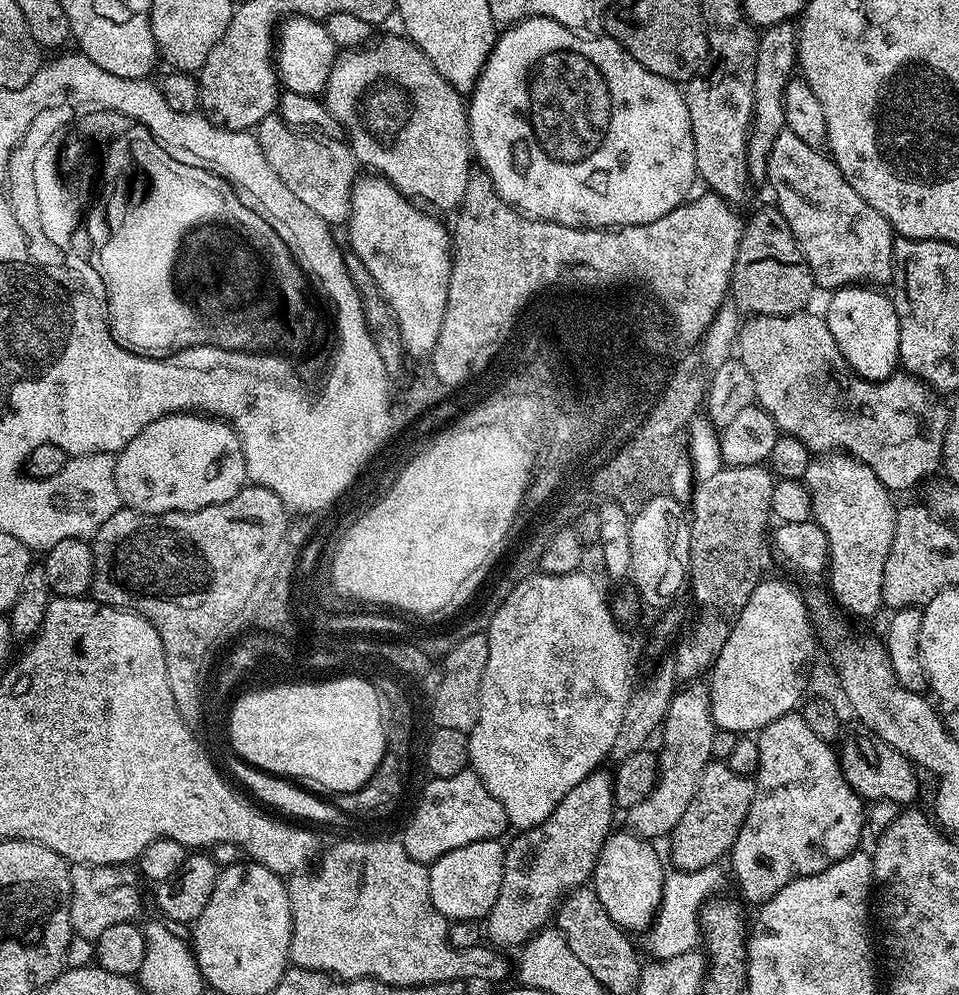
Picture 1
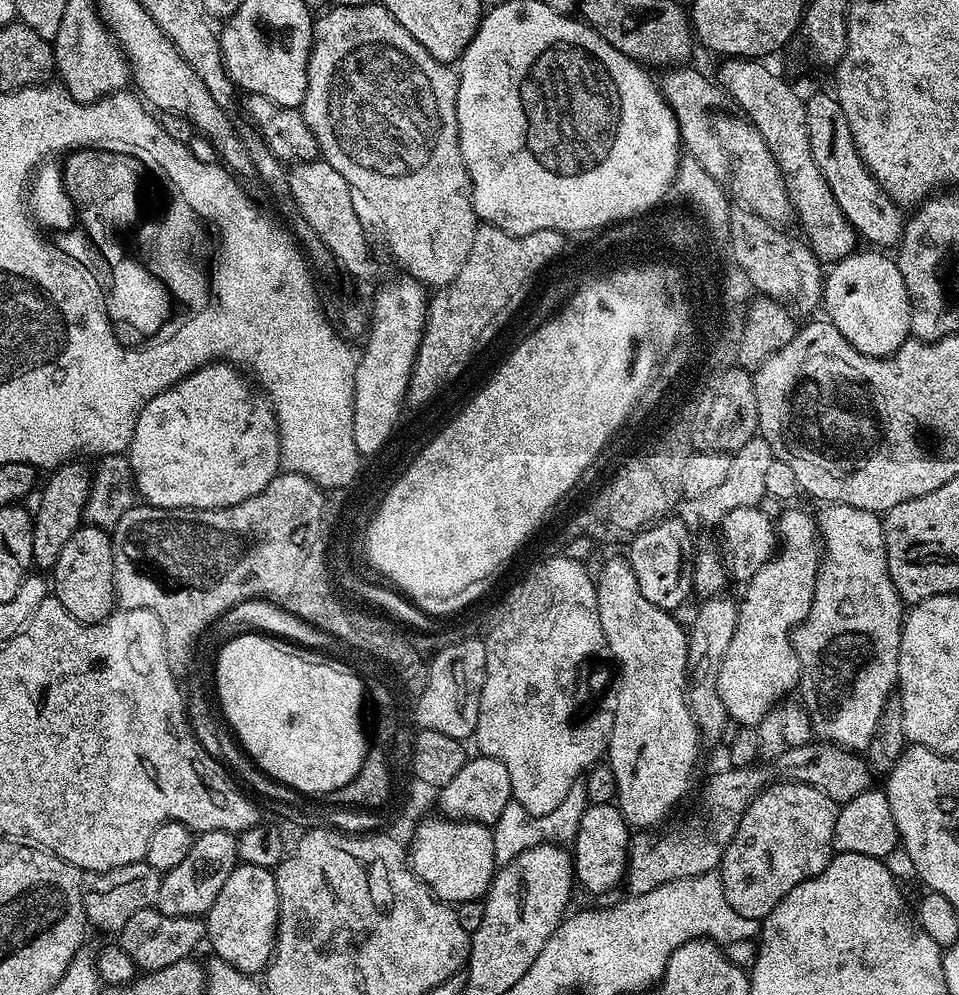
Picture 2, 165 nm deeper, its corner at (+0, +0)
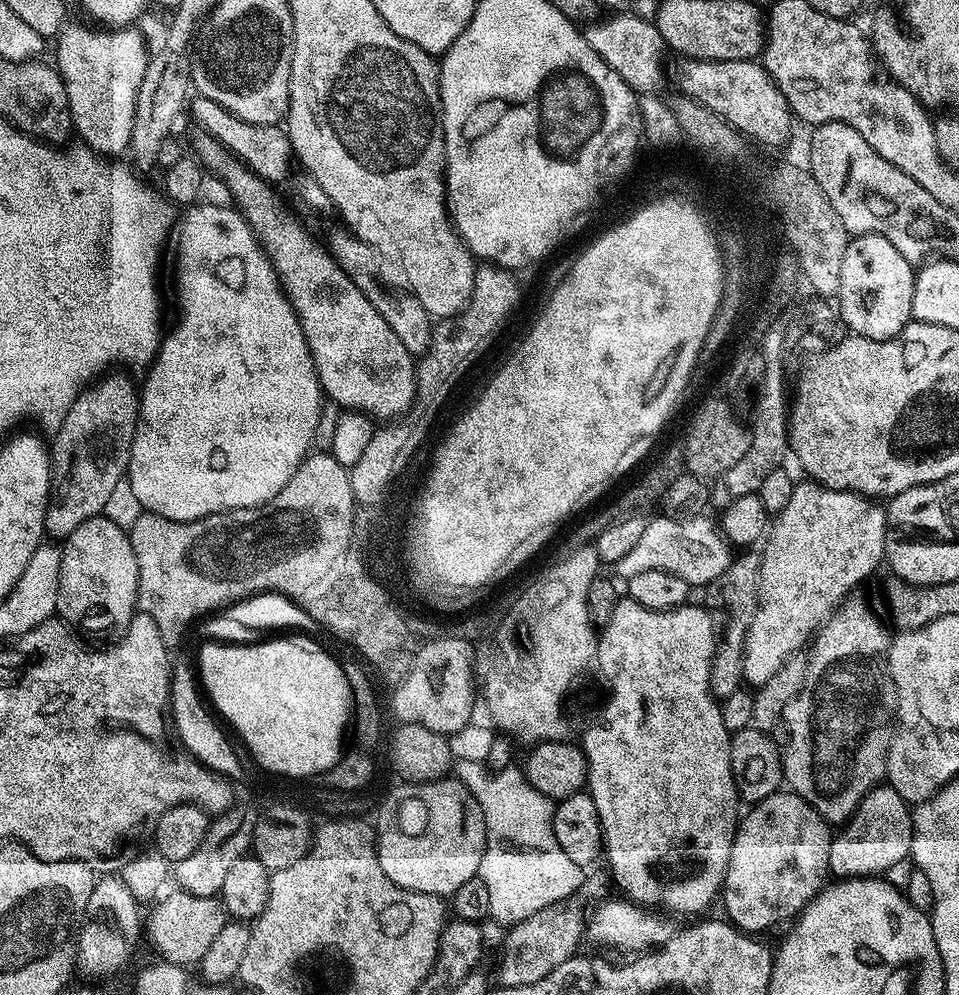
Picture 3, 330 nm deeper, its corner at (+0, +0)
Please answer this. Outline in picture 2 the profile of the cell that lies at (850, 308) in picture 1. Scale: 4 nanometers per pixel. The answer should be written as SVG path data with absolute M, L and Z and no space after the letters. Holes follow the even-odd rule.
M857 250L852 255L835 261L832 268L827 269L823 277L823 299L822 308L826 313L827 319L862 354L867 356L891 356L897 352L904 341L909 339L912 330L912 307L906 294L906 282L902 282L902 274L898 270L895 259L891 255L883 256L883 251L868 250L863 252Z

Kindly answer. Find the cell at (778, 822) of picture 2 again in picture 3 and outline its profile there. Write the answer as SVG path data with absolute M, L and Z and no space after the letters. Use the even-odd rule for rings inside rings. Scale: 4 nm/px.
M781 790L751 805L739 821L724 875L722 900L724 896L727 919L745 934L760 934L756 932L767 933L781 921L799 916L829 879L828 863L833 839L834 832L828 821L796 792Z

